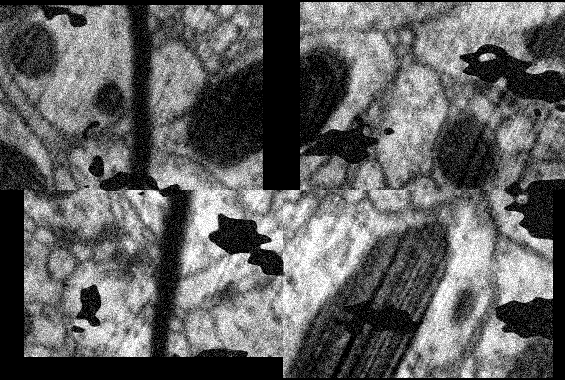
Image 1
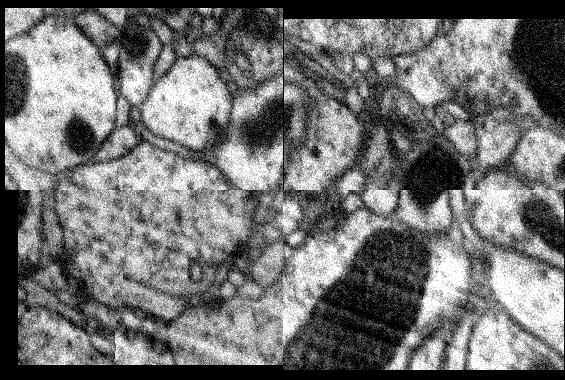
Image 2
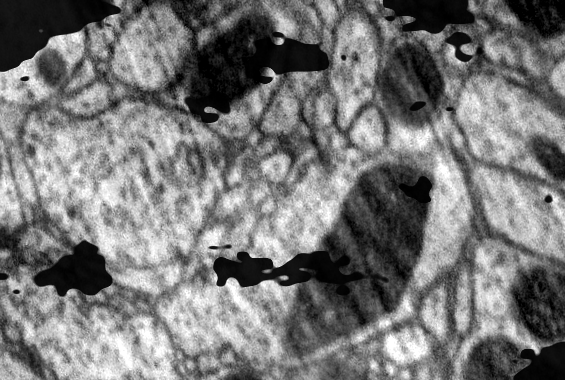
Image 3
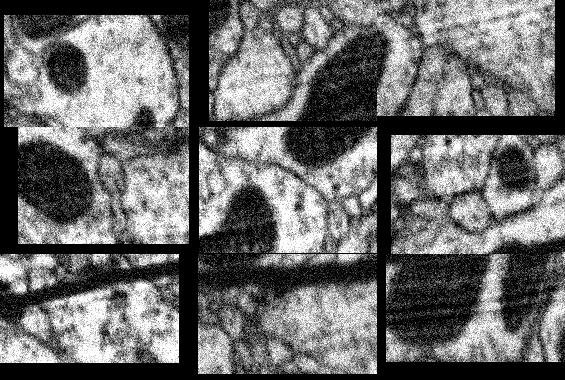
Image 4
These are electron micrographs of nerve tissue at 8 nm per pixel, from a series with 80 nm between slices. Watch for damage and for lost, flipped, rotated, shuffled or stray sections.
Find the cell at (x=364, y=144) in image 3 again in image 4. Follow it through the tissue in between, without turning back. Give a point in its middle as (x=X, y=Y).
(x=471, y=211)

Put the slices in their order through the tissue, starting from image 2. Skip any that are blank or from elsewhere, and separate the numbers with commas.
2, 3, 1, 4

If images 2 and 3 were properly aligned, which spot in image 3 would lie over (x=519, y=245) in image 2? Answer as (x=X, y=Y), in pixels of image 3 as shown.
(x=512, y=170)

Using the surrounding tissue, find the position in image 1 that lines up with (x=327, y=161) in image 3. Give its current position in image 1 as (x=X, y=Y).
(x=341, y=222)

